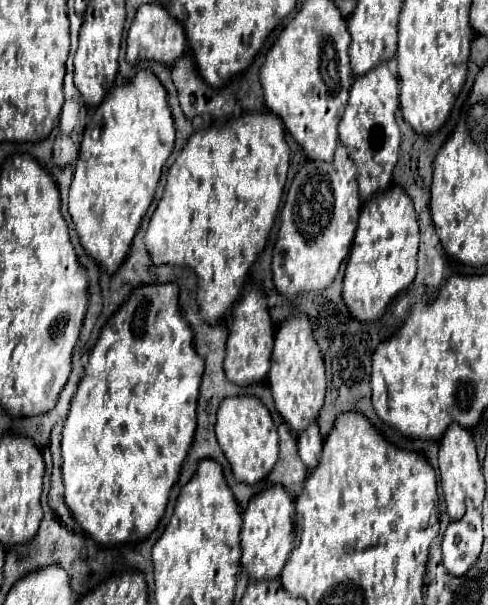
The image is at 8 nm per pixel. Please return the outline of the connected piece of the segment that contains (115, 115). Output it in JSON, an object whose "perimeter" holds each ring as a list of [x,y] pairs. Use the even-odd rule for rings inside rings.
{"perimeter":[[[145,69],[139,71],[123,87],[113,87],[111,93],[107,93],[107,99],[103,99],[103,103],[95,109],[93,115],[95,119],[91,125],[99,121],[101,135],[97,141],[91,139],[89,129],[83,135],[79,159],[75,163],[77,169],[73,171],[73,183],[69,193],[69,213],[73,217],[75,231],[87,255],[101,263],[107,273],[115,273],[121,261],[125,259],[131,241],[139,229],[139,223],[155,197],[161,169],[175,145],[175,127],[167,105],[167,93],[163,93],[163,85],[159,85],[159,79]]]}

